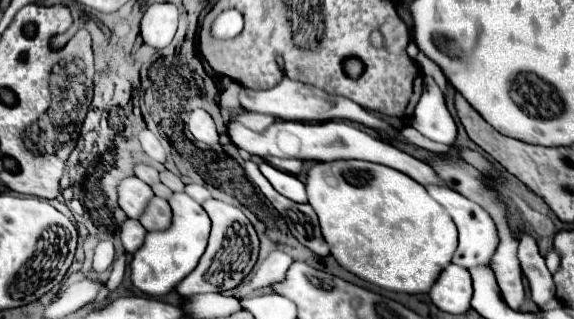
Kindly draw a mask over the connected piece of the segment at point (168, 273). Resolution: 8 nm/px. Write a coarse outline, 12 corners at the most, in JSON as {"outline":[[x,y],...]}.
{"outline":[[173,193],[173,223],[131,259],[131,283],[163,297],[201,259],[209,215]]}

